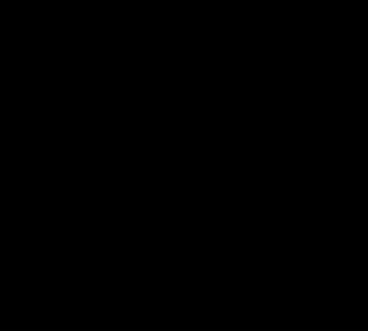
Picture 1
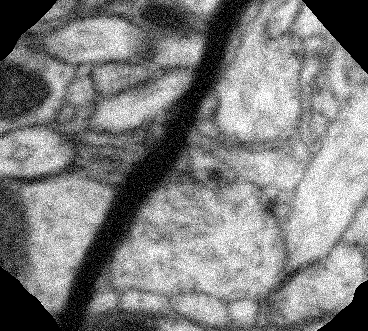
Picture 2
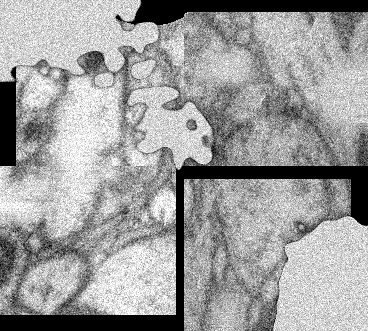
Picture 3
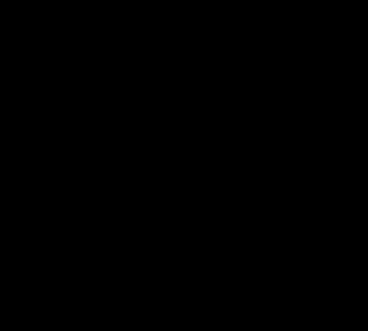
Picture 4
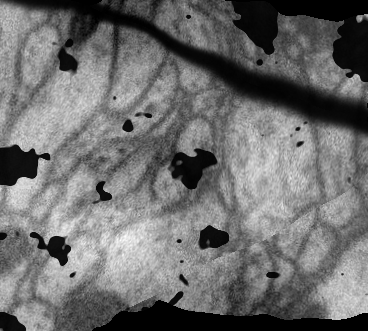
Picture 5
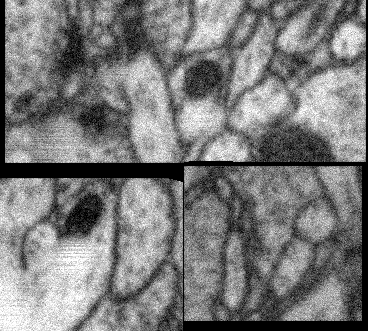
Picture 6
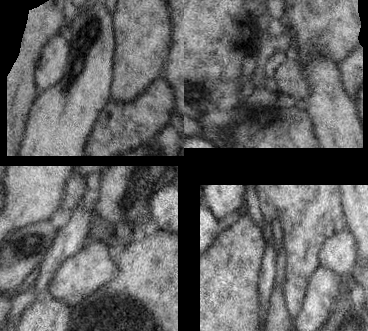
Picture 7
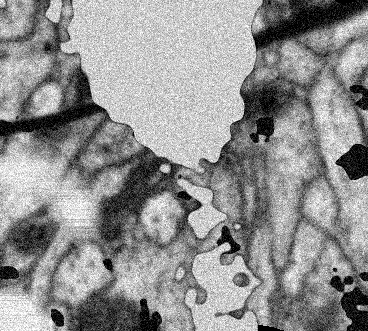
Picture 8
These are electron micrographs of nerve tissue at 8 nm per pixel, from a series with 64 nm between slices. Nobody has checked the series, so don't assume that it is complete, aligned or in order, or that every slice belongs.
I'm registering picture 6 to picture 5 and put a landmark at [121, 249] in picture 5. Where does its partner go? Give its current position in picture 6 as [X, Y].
[308, 98]

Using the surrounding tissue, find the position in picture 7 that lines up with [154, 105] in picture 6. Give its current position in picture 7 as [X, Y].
[329, 84]

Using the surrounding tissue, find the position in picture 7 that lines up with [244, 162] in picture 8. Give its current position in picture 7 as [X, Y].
[272, 211]

